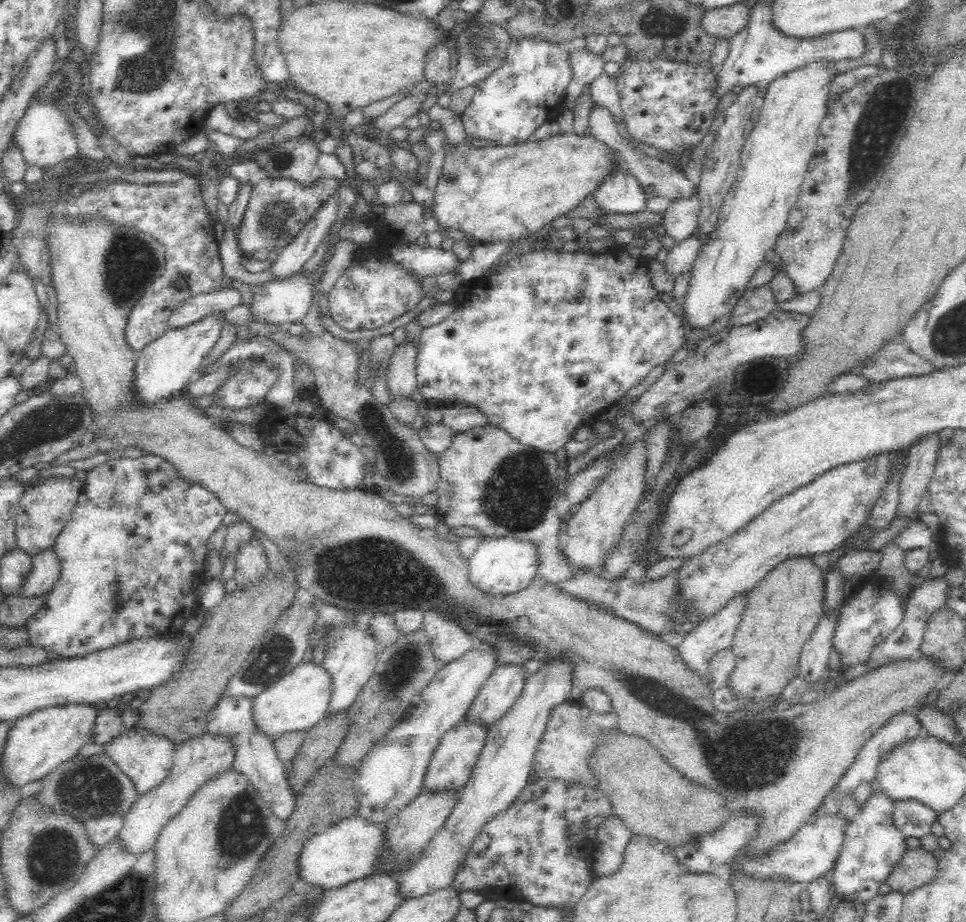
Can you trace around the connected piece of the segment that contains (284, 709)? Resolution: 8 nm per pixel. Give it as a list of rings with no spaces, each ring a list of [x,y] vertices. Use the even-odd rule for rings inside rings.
[[[302,662],[284,674],[278,682],[268,685],[263,692],[253,698],[253,720],[258,729],[269,736],[278,736],[292,730],[308,730],[325,718],[330,710],[334,692],[334,677],[330,670],[316,662]]]

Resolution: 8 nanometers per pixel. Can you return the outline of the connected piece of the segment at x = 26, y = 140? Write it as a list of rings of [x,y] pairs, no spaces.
[[[39,93],[34,94],[26,104],[13,137],[19,144],[26,165],[38,166],[44,172],[54,170],[69,160],[74,161],[78,156],[77,142],[70,131],[70,123],[66,115],[58,113],[56,105],[46,103]]]

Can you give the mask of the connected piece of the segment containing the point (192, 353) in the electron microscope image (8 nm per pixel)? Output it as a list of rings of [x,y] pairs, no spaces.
[[[234,307],[219,309],[188,326],[165,330],[156,340],[149,342],[139,351],[135,379],[136,388],[141,398],[146,402],[152,402],[152,400],[160,400],[160,398],[166,399],[180,390],[184,392],[184,388],[196,378],[195,374],[202,366],[204,358],[210,354],[214,344],[218,342],[222,328],[229,325],[228,314],[232,310]]]

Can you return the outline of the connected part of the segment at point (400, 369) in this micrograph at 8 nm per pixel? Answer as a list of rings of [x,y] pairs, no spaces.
[[[416,343],[397,347],[388,371],[389,390],[394,394],[411,394],[416,387]]]

